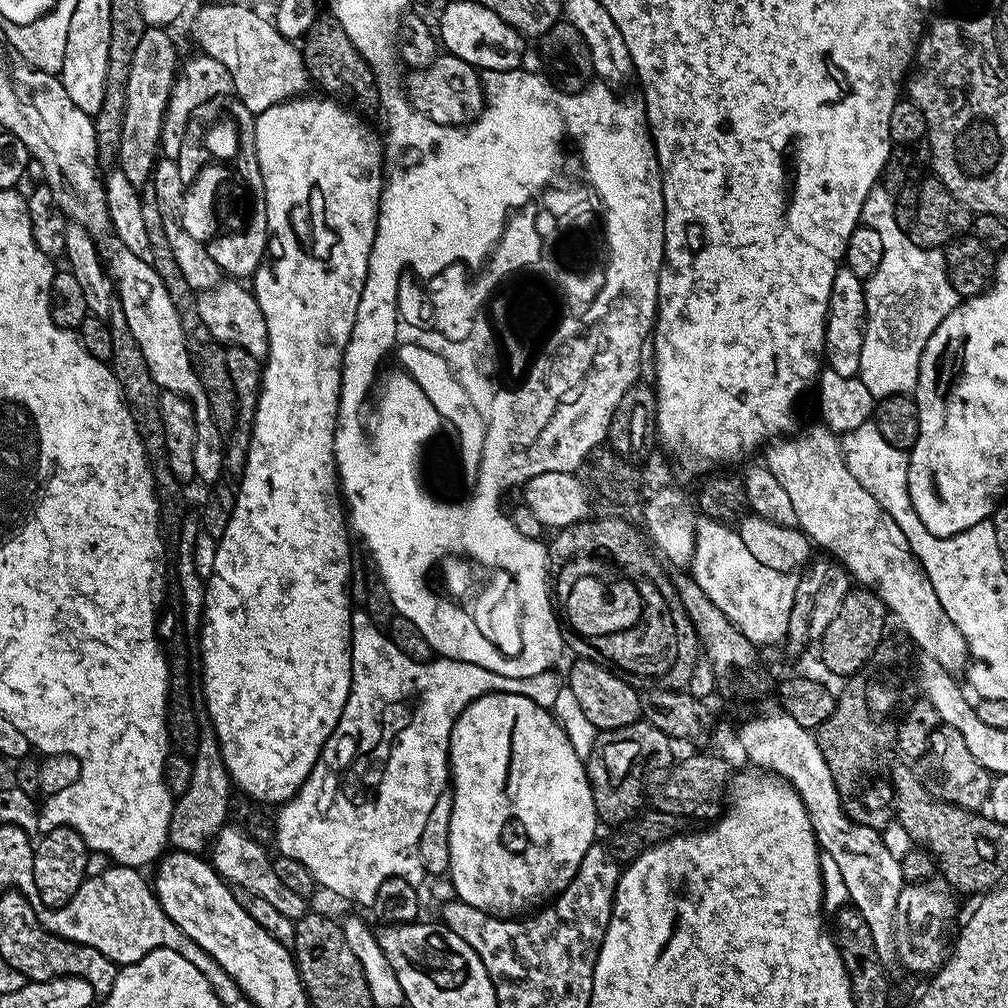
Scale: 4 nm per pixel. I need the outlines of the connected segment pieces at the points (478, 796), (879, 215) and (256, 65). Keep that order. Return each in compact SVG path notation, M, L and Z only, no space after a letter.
M522 694L479 696L454 722L448 766L452 813L447 875L455 899L491 916L520 918L564 892L578 874L582 858L597 843L598 821L585 761L575 754L553 713Z
M883 186L870 190L860 215L863 227L878 230L882 238L882 262L878 262L878 270L864 281L864 297L868 315L864 322L864 341L862 342L862 366L859 378L866 384L876 398L885 396L903 396L915 393L919 376L919 360L924 353L926 342L934 330L956 309L958 297L954 286L944 269L943 251L926 248L923 244L910 238L909 233L900 232L894 220L892 209L893 193L886 191Z
M208 4L198 9L192 20L192 36L203 55L217 59L226 66L235 97L252 113L265 112L270 110L272 104L281 104L283 100L299 97L309 91L310 77L304 65L303 51L293 41L283 37L268 16L259 16L244 4Z

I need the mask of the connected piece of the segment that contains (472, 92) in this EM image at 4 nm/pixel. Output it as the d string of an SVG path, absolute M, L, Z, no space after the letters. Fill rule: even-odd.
M447 54L437 55L425 68L409 71L406 85L411 111L439 124L471 124L484 111L484 82L473 64Z

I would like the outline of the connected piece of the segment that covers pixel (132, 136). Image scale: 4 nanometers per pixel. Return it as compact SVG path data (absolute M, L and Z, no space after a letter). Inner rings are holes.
M145 27L142 42L138 42L138 51L135 52L134 62L130 65L130 82L126 82L126 106L118 167L137 190L151 181L152 170L161 155L160 135L163 130L164 114L173 81L178 73L176 48L166 33L168 32L163 27Z

